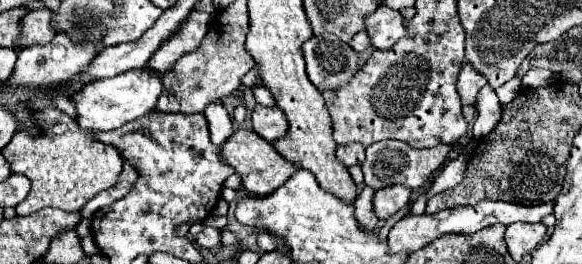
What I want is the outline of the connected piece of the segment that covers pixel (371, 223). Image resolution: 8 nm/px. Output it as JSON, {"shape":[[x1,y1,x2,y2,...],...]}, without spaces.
{"shape":[[365,187,361,191,361,195,355,199,355,219,359,223,359,227,367,233,375,231,377,229,377,217,373,215,373,205,371,205,371,199,373,199,373,189,371,187]]}

